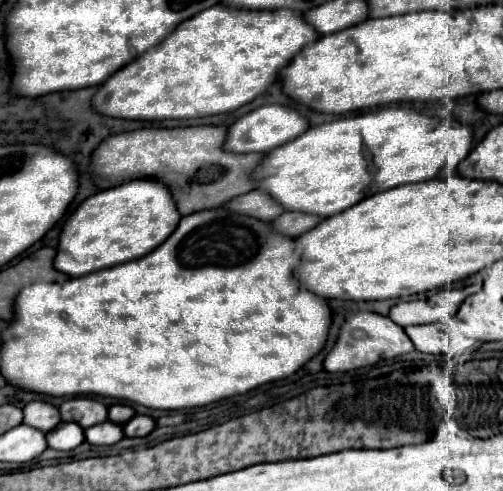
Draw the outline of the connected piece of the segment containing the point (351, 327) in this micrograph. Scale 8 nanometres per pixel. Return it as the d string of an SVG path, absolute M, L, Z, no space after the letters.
M358 312L358 314L352 314L342 324L338 342L330 350L330 354L326 356L324 368L328 372L348 372L348 370L356 370L356 368L362 368L362 366L378 364L380 360L386 360L386 358L402 356L402 354L412 352L412 350L414 350L414 344L406 336L404 328L394 324L388 316L380 316L380 314L374 314L374 312Z

